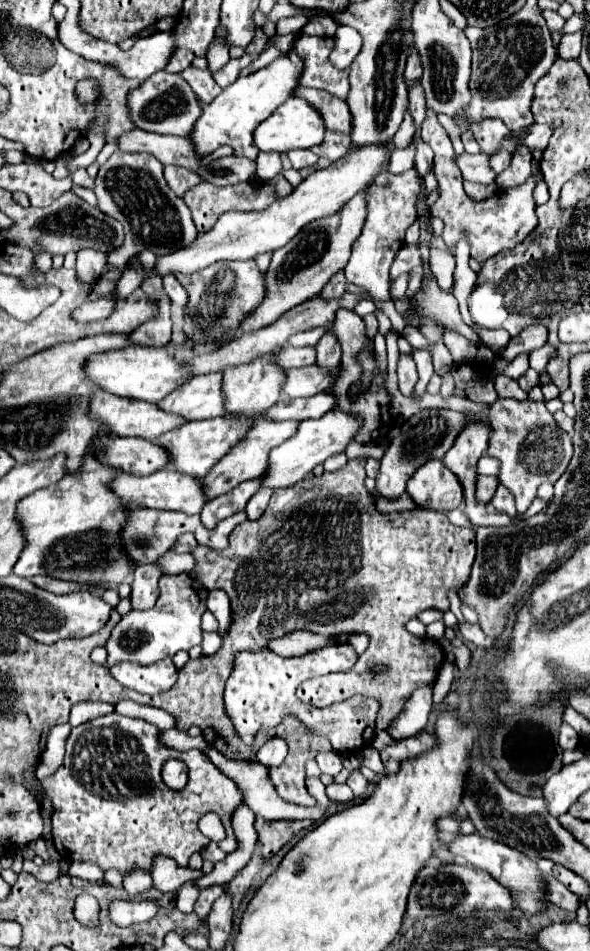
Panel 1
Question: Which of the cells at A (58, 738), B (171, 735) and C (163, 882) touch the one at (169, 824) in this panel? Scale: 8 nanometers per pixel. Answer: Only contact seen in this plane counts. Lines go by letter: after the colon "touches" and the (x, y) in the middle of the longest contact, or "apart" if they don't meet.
A: touches (63, 756)
B: touches (176, 748)
C: touches (169, 858)

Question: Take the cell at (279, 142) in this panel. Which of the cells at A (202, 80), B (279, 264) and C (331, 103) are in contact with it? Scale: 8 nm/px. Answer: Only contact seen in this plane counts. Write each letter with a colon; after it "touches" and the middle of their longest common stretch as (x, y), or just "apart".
A: apart
B: apart
C: touches (312, 107)

